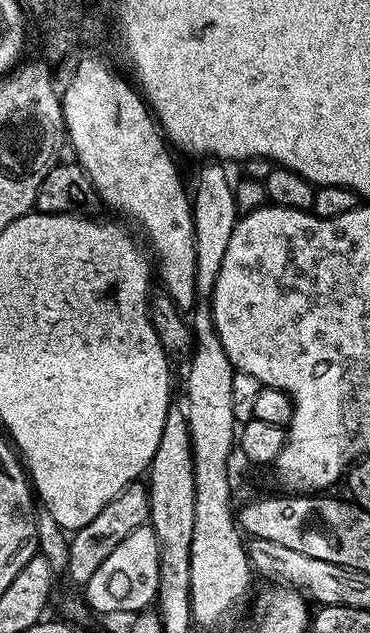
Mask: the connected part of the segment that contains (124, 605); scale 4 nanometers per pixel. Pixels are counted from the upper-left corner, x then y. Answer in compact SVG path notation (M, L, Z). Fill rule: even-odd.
M152 535L141 536L123 539L123 543L119 543L119 547L99 563L99 571L95 571L83 586L84 604L89 604L97 615L136 615L154 602L159 587L159 547Z

